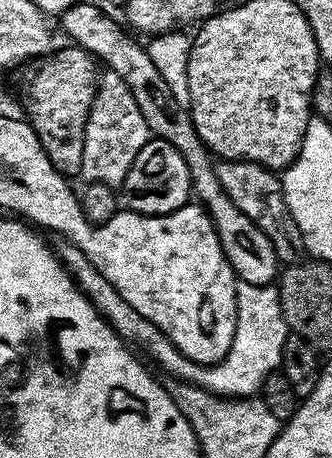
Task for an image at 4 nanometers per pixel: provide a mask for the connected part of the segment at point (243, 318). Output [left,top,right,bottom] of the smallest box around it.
[57,240,289,398]

